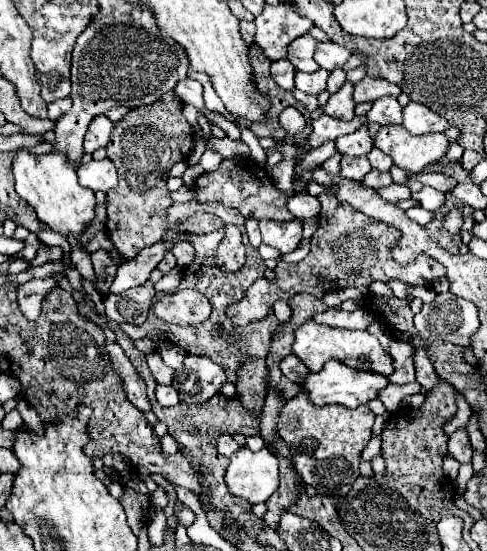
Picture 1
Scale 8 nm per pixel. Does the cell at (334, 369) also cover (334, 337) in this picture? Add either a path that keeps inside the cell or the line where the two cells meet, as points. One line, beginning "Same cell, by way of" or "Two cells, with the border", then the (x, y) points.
Two cells, with the border (310, 371), (312, 373), (320, 372), (329, 360), (339, 359), (351, 368), (378, 372), (388, 377)

